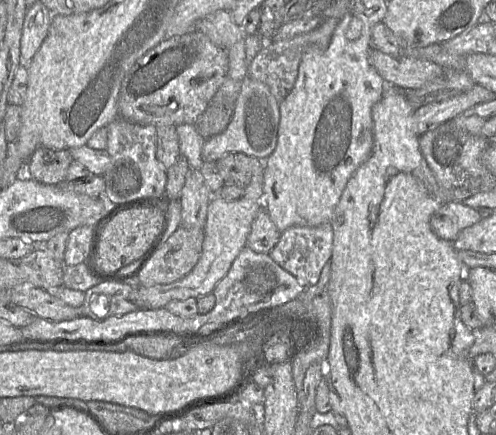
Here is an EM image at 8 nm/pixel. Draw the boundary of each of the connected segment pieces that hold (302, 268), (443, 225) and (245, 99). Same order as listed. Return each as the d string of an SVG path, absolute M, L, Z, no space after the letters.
M330 223L316 227L293 226L281 233L278 243L269 254L279 266L296 277L301 284L315 285L325 264L330 261L333 237Z
M453 201L444 203L432 214L430 227L439 238L453 242L460 231L480 220L477 209Z
M247 76L242 81L229 124L223 132L205 141L202 148L203 162L217 161L227 154L237 152L266 160L276 146L278 124L279 102L264 83Z

